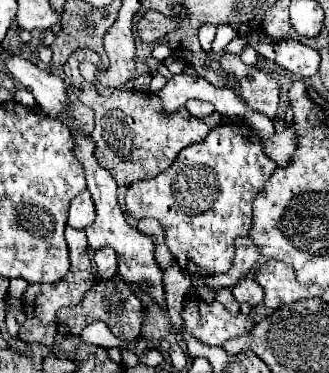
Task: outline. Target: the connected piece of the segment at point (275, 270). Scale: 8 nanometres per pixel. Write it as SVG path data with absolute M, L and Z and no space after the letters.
M276 259L262 261L254 271L254 279L264 289L264 305L272 309L310 297L310 287L296 283L296 271Z

